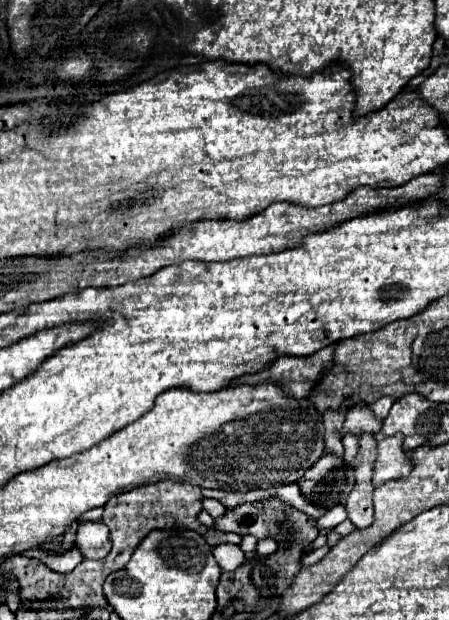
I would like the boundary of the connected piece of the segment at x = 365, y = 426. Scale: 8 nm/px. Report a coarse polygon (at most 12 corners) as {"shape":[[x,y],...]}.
{"shape":[[368,406],[348,410],[342,434],[378,432]]}

